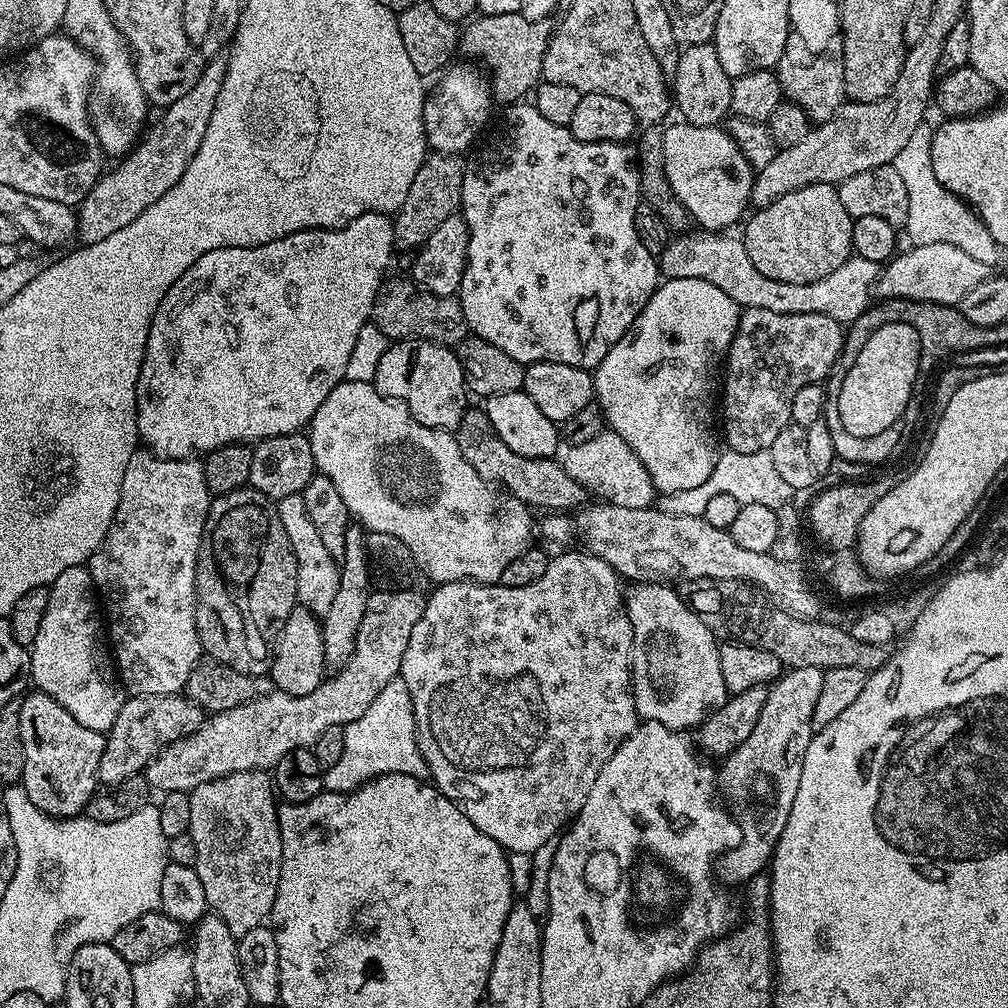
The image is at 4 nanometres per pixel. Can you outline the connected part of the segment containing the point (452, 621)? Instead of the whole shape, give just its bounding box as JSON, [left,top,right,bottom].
[399,550,638,854]

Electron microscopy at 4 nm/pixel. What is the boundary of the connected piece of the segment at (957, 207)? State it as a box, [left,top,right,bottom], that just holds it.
[894,123,1002,270]

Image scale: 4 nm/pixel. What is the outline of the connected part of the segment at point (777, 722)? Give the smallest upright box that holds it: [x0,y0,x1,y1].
[714,666,825,885]

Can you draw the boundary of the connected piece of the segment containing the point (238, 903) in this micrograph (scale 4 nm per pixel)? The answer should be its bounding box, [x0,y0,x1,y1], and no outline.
[188,771,282,938]

